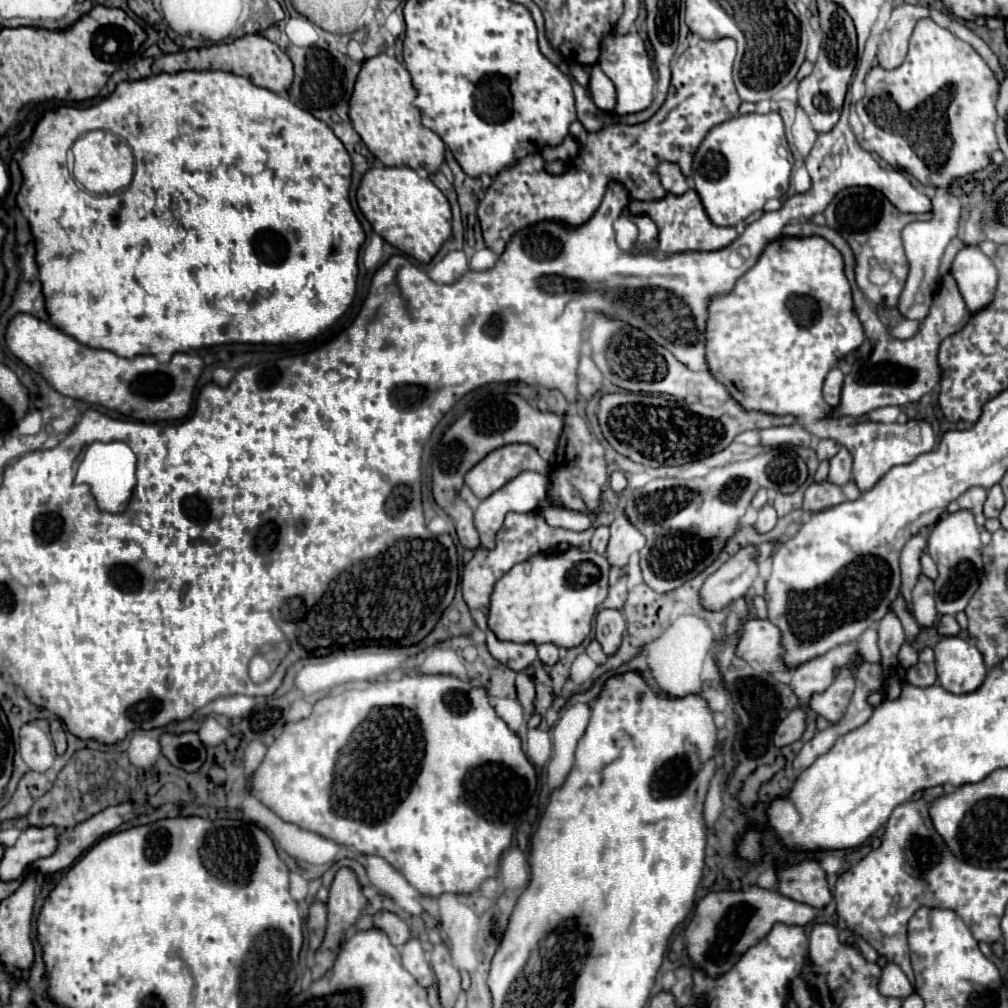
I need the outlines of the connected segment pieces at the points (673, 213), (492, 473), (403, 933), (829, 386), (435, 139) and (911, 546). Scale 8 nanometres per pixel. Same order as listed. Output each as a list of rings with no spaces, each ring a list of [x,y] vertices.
[[[687,190],[683,196],[665,196],[661,202],[643,202],[643,200],[631,200],[629,202],[629,212],[631,214],[643,214],[649,216],[659,234],[657,234],[657,242],[659,242],[659,250],[665,254],[677,254],[677,252],[687,252],[687,250],[699,250],[699,252],[711,252],[711,250],[721,250],[725,246],[729,246],[735,238],[737,232],[733,228],[721,228],[715,226],[705,210],[703,204],[697,196],[695,190]]]
[[[507,444],[473,466],[465,476],[465,484],[479,500],[485,500],[525,470],[549,472],[549,464],[531,444]]]
[[[377,912],[373,916],[373,928],[383,930],[393,946],[403,946],[409,940],[409,926],[393,912]]]
[[[833,368],[825,380],[825,386],[823,386],[825,402],[829,402],[831,406],[839,406],[841,388],[843,388],[843,372],[839,368]]]
[[[383,52],[363,64],[351,98],[349,116],[367,148],[385,166],[409,166],[435,174],[445,162],[445,142],[439,134],[421,124],[421,114],[413,104],[415,98],[417,90],[413,88],[409,70],[397,62],[393,54]]]
[[[925,531],[920,532],[917,536],[913,536],[907,544],[905,544],[905,550],[901,552],[901,576],[903,576],[903,586],[901,586],[901,594],[903,594],[903,600],[907,604],[907,612],[913,614],[913,608],[911,608],[911,590],[913,586],[917,584],[919,576],[921,576],[921,554],[927,546],[927,538]]]

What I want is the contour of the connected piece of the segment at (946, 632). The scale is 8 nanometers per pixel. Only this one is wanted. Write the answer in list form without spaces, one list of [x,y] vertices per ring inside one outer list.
[[[941,616],[937,620],[937,632],[941,636],[957,636],[959,634],[959,624],[953,616]]]

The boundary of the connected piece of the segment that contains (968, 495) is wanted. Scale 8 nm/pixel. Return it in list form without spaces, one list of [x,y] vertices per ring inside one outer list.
[[[971,488],[971,490],[967,490],[963,496],[959,496],[953,502],[985,502],[985,498],[987,498],[987,490],[985,488]]]

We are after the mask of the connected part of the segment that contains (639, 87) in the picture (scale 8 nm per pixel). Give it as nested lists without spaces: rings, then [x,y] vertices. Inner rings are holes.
[[[631,30],[625,36],[615,34],[615,32],[609,34],[601,42],[599,66],[613,80],[613,84],[617,88],[617,106],[615,106],[615,112],[619,116],[641,112],[641,110],[645,110],[653,102],[655,78],[653,78],[653,72],[651,72],[651,58],[649,58],[649,54],[645,50],[643,38],[635,30]]]

